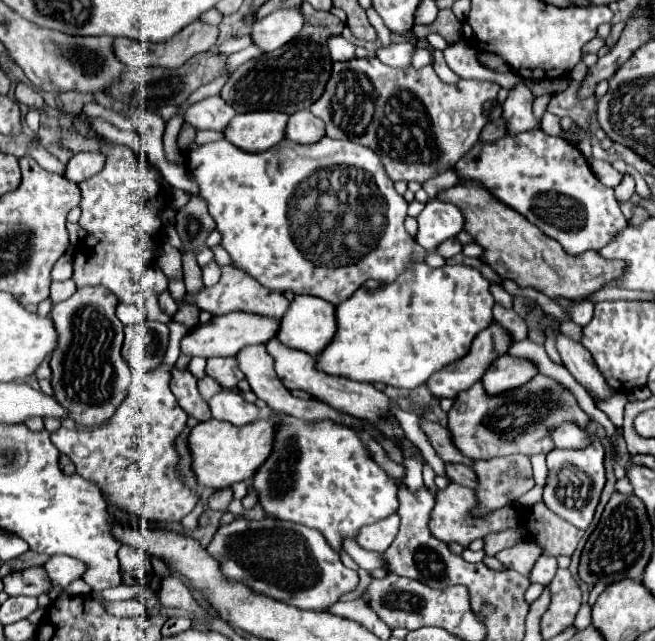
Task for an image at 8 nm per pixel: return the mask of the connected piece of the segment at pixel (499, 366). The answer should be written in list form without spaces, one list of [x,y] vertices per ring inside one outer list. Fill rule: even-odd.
[[[501,355],[499,359],[493,361],[493,365],[489,367],[489,371],[481,381],[485,391],[489,391],[489,395],[497,395],[497,391],[509,391],[513,387],[521,387],[537,373],[539,371],[533,361],[513,355]]]

